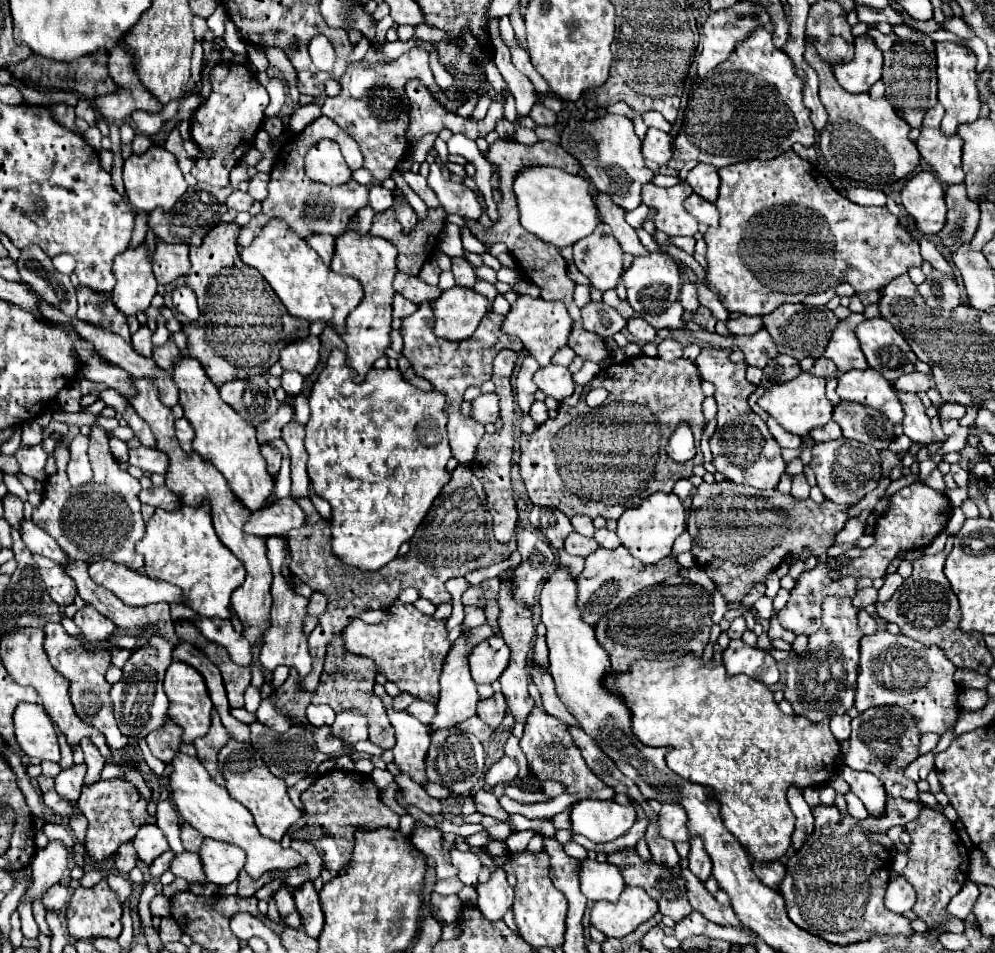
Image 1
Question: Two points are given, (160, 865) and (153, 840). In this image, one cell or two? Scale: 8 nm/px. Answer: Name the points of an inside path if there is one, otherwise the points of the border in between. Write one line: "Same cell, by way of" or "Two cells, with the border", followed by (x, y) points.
Two cells, with the border (150, 865), (159, 856), (161, 856), (161, 854), (164, 854), (165, 852), (167, 852), (167, 850), (170, 849)

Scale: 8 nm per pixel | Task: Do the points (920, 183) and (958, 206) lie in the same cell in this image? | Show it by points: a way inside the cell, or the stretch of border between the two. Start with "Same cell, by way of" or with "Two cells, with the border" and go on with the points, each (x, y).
Two cells, with the border (937, 238), (939, 232), (943, 229), (946, 220), (946, 215), (948, 212), (947, 205), (944, 201), (944, 186)

